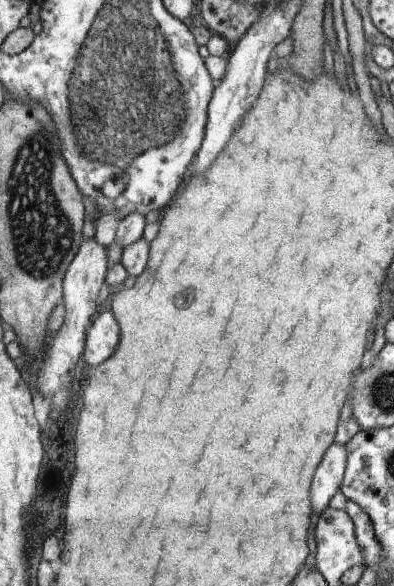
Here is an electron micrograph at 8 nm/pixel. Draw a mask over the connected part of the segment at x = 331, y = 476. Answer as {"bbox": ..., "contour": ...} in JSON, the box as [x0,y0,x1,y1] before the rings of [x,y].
{"bbox":[313,444,346,515],"contour":[[[332,444],[314,476],[313,509],[319,515],[340,488],[346,464],[346,444]]]}

